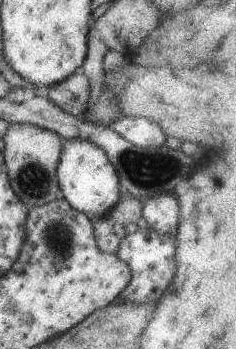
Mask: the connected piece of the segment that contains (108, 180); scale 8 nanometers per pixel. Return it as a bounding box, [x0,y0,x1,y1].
[56,138,122,217]

